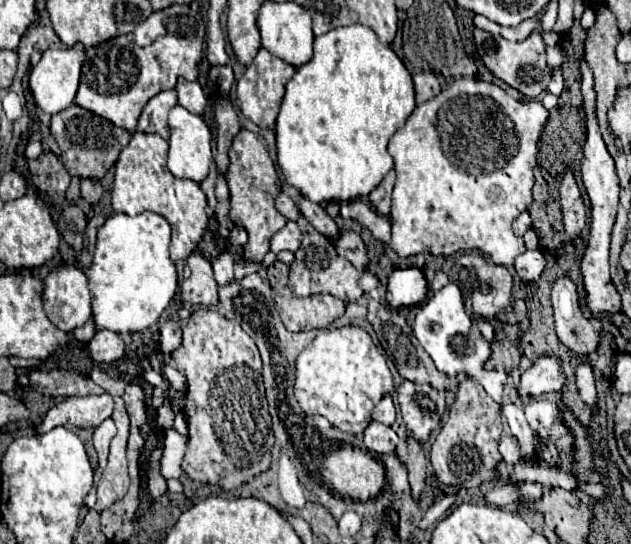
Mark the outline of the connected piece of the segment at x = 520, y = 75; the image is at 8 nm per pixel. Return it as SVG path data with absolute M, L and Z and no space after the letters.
M475 29L475 47L477 47L479 57L487 65L487 69L495 77L499 77L507 85L511 85L513 89L517 89L519 93L523 93L525 97L533 99L533 97L537 97L539 93L543 93L547 89L551 69L545 63L545 45L543 45L543 39L541 39L539 31L535 31L533 35L529 35L521 43L511 43L511 41L507 41L503 37L495 37L491 33Z

